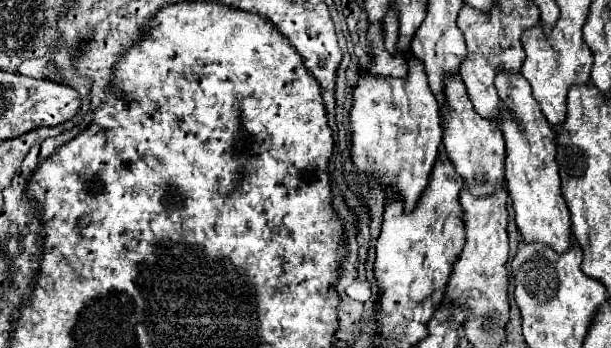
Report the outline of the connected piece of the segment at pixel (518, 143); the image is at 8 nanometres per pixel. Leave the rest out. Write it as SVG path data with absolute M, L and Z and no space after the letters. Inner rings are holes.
M499 72L495 78L495 88L505 104L501 118L501 130L507 144L505 158L505 180L507 190L513 198L515 222L523 242L541 242L555 252L567 252L573 242L571 234L571 214L561 194L561 178L559 166L555 162L555 134L545 120L539 104L531 94L529 82L521 74L505 74ZM517 124L525 126L525 132L519 132Z

